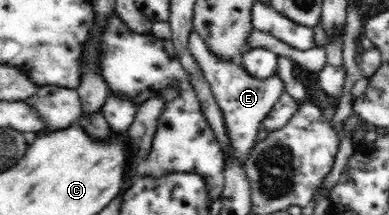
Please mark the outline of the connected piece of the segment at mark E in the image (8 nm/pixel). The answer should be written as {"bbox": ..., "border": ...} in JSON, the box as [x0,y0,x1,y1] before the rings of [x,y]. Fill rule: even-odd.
{"bbox":[188,30,285,161],"border":[[[195,30],[190,31],[188,46],[199,68],[203,71],[206,81],[210,83],[218,107],[222,109],[228,137],[230,137],[230,147],[233,148],[232,157],[240,161],[240,157],[258,142],[256,138],[261,129],[261,122],[272,110],[280,94],[285,91],[284,82],[277,73],[265,79],[251,76],[236,59],[229,61],[216,56],[216,53],[207,47],[206,41]]]}

